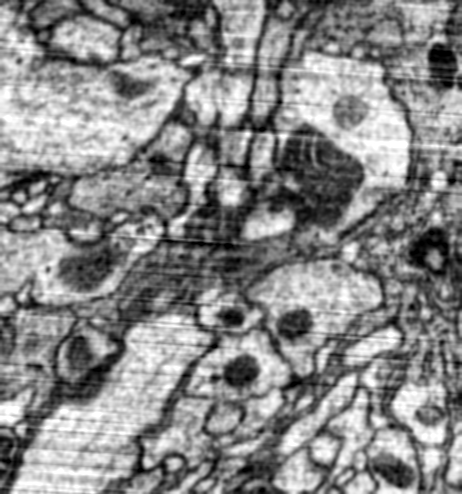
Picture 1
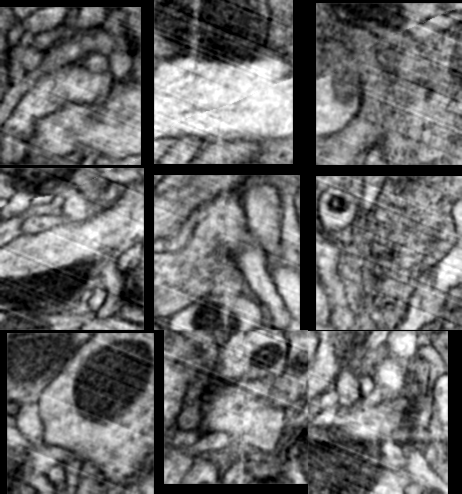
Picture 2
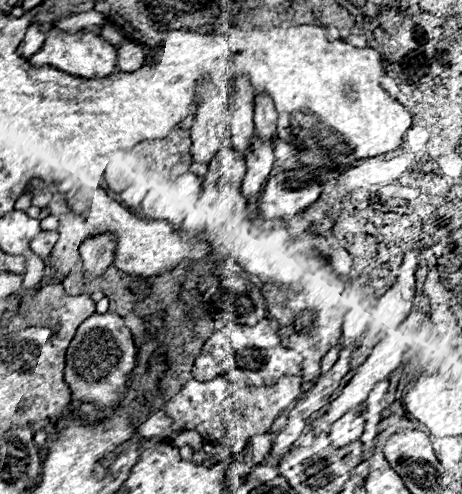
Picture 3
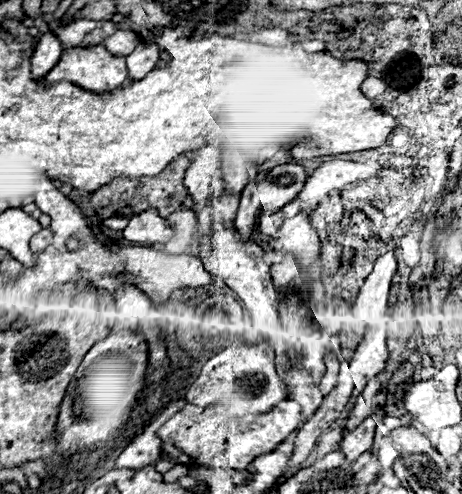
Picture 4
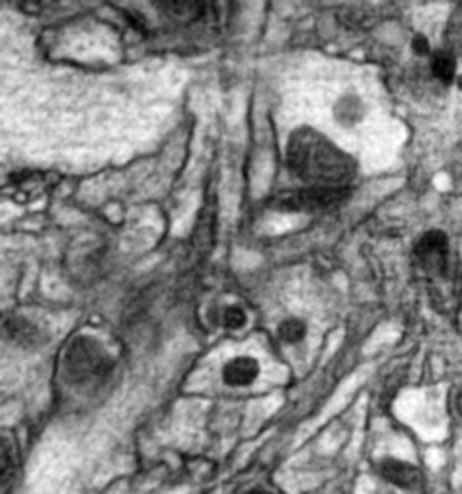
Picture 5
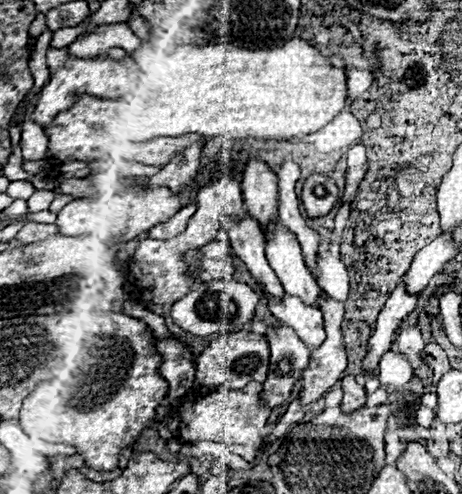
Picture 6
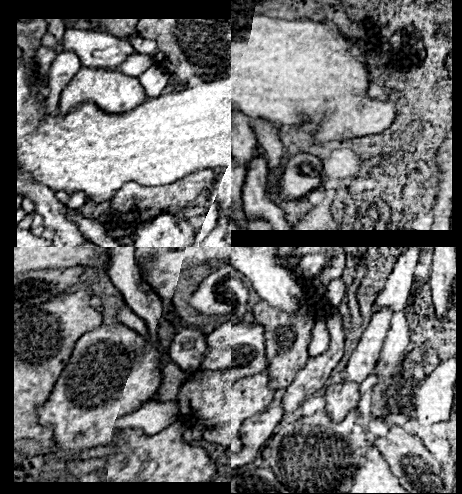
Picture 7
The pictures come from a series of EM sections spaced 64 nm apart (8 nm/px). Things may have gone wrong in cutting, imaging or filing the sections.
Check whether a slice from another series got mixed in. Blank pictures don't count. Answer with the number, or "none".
none

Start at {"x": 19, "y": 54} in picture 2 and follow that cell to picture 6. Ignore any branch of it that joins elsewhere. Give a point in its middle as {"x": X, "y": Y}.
{"x": 104, "y": 78}

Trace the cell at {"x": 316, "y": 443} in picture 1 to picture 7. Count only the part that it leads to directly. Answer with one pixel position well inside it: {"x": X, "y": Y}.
{"x": 343, "y": 397}

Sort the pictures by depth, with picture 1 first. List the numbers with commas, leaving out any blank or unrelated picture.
1, 5, 3, 4, 7, 6, 2

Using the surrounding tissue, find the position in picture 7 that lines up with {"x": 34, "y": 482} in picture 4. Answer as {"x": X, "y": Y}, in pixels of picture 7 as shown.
{"x": 36, "y": 457}

